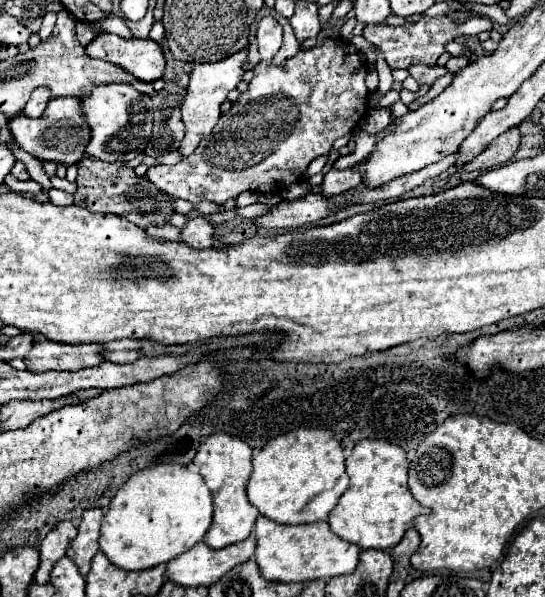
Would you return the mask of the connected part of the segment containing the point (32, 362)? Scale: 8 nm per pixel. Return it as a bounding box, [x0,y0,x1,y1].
[24,335,102,371]

